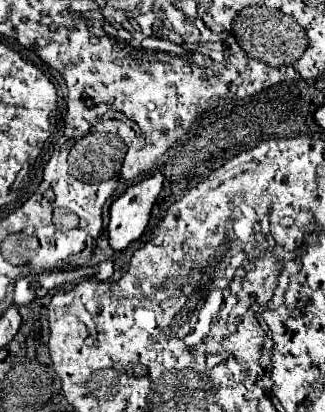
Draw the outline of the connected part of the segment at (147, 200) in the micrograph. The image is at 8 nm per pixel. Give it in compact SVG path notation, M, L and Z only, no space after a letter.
M155 171L153 177L131 185L119 199L111 203L111 221L107 233L115 255L123 253L129 243L137 241L143 235L151 219L151 209L161 193L161 183L163 175L161 171Z

